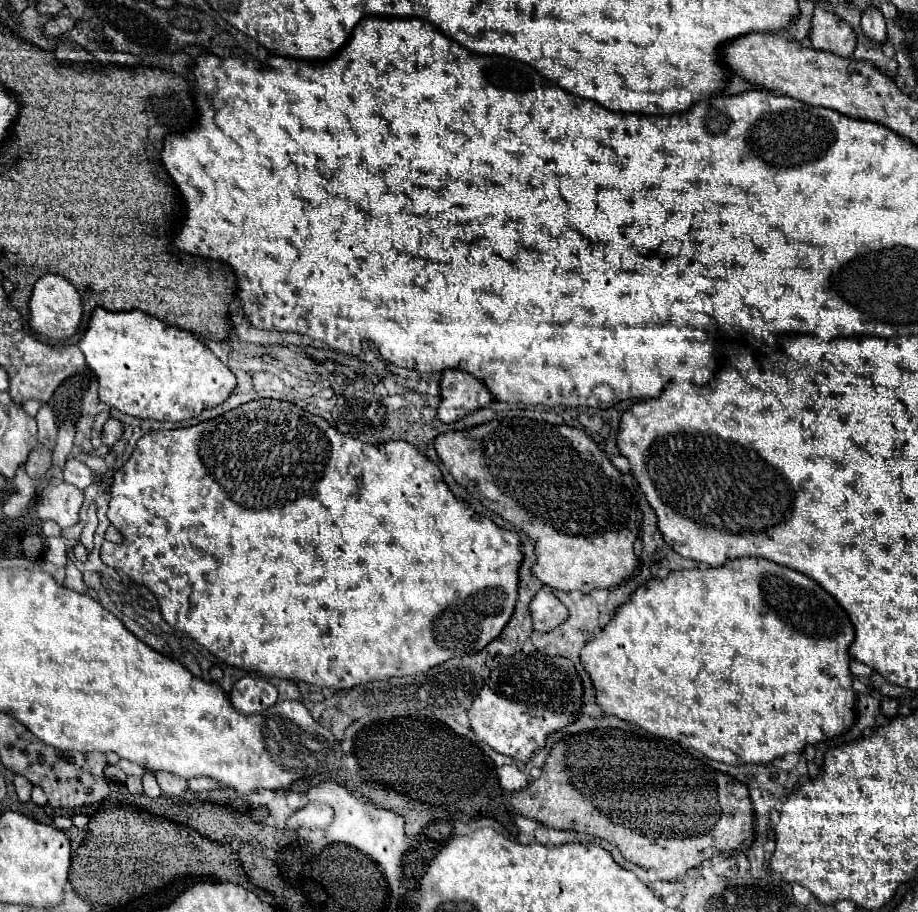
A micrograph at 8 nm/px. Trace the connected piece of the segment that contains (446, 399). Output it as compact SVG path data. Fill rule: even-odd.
M458 368L446 370L440 376L440 406L437 417L444 423L456 422L478 408L488 408L496 400L490 390L468 372Z

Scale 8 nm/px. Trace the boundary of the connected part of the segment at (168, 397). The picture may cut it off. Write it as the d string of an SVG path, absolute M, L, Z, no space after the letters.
M96 308L90 318L90 326L80 340L80 350L84 352L90 370L100 380L100 400L110 408L136 418L168 422L190 420L194 414L200 414L206 408L224 404L236 388L236 376L210 352L210 348L198 336L182 328L168 326L166 322L138 310L108 312Z

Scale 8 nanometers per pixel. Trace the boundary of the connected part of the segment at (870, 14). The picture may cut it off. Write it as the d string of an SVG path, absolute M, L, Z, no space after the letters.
M868 6L862 12L862 30L874 42L886 40L886 20L884 20L884 14L876 6Z

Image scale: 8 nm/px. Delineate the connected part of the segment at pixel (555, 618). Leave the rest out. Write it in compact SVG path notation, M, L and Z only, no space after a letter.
M546 586L542 588L532 604L530 604L530 614L534 620L534 630L538 632L550 632L568 618L568 608L552 594L552 590Z

